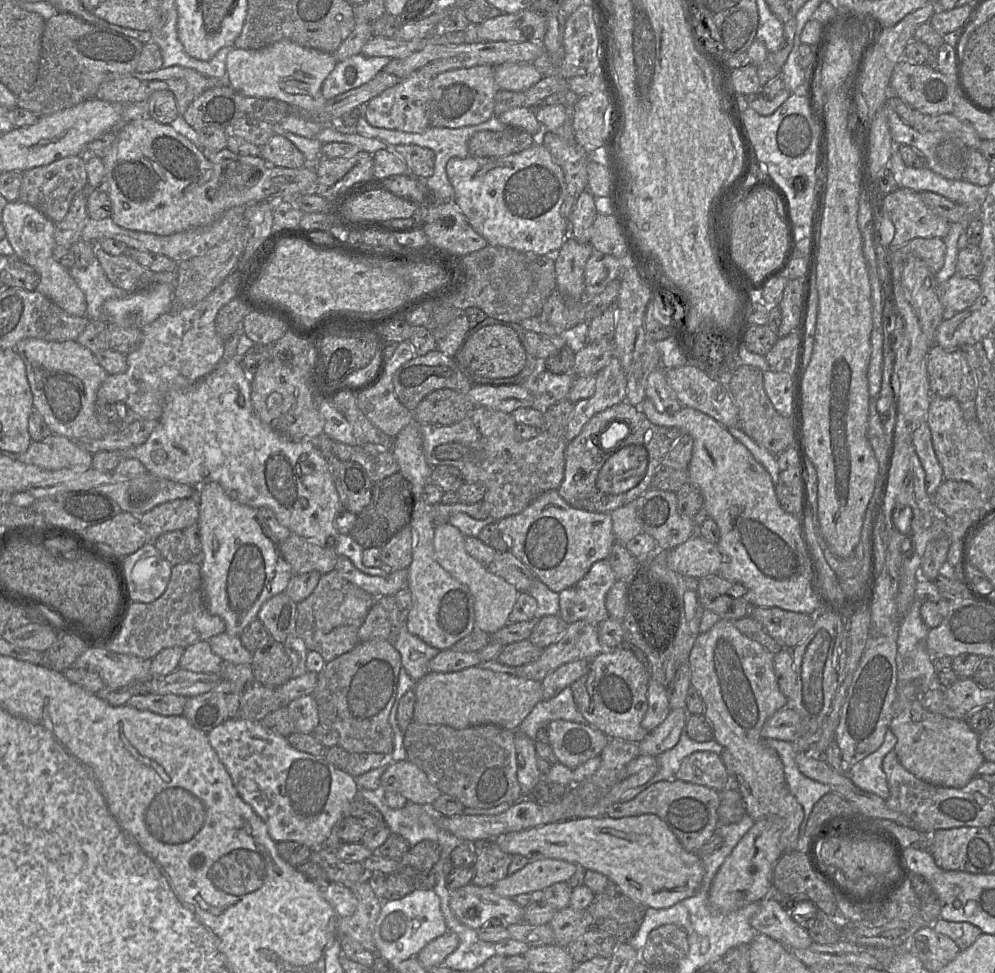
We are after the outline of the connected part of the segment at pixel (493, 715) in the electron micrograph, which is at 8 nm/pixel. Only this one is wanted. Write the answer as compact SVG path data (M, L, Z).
M470 667L458 672L430 672L414 686L416 703L413 721L447 725L455 729L493 724L516 731L534 706L543 699L541 682L508 673Z

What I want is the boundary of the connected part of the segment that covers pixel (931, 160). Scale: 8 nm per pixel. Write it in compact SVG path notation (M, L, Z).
M886 105L885 115L894 143L918 149L925 156L927 167L934 173L946 179L963 179L970 148L957 136L944 131L919 132Z

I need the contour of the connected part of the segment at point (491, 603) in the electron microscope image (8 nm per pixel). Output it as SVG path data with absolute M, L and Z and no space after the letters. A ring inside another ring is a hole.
M446 523L434 531L434 553L439 565L454 579L465 584L474 596L475 630L489 635L509 623L509 615L516 603L519 591L503 578L492 574L486 565L475 560L465 550L465 536L455 526Z

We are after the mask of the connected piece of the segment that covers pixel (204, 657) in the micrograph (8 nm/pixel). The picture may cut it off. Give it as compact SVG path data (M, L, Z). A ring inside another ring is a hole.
M207 640L186 647L179 668L195 673L219 674L223 659L212 652Z

